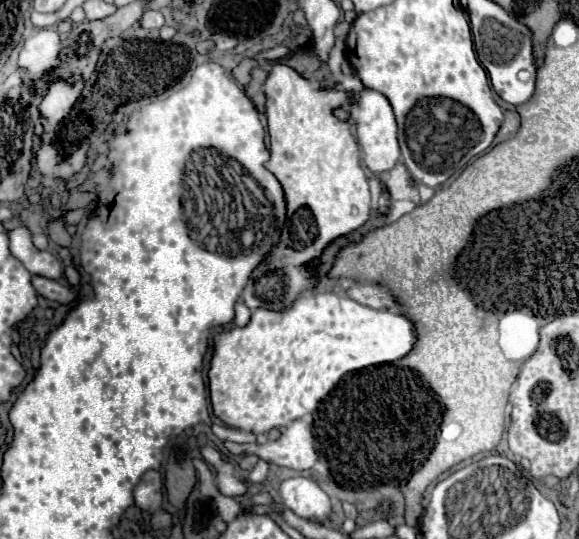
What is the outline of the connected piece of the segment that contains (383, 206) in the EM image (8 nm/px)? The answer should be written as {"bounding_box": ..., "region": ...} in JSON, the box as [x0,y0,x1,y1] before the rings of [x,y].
{"bounding_box":[376,181,390,217],"region":[[[378,181],[378,185],[380,185],[380,197],[378,197],[376,213],[380,217],[388,217],[388,213],[390,213],[390,193],[388,193],[388,189],[380,181]]]}

